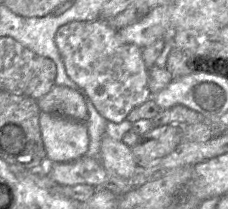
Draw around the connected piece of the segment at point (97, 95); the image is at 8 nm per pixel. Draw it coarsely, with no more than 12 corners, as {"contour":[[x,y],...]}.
{"contour":[[107,21],[55,42],[67,75],[108,122],[151,99],[142,49]]}

